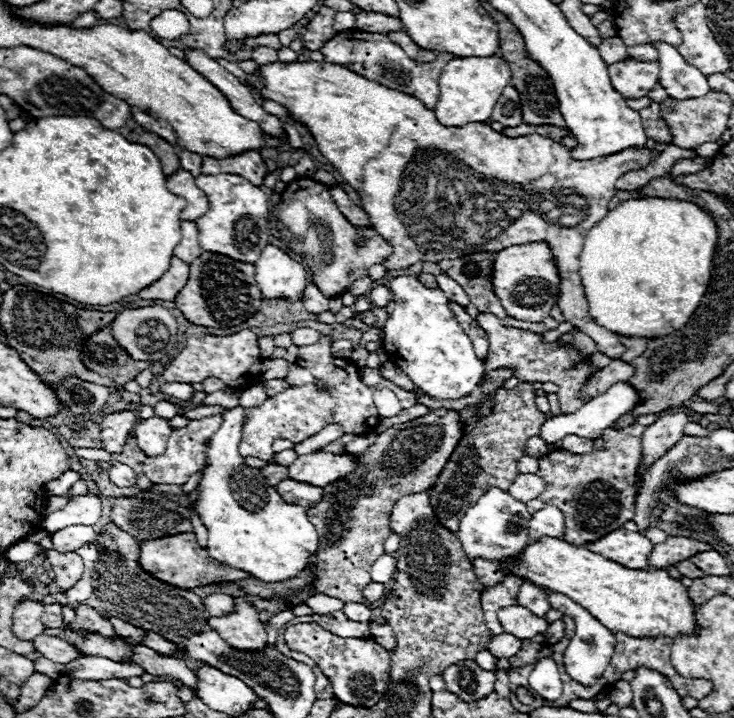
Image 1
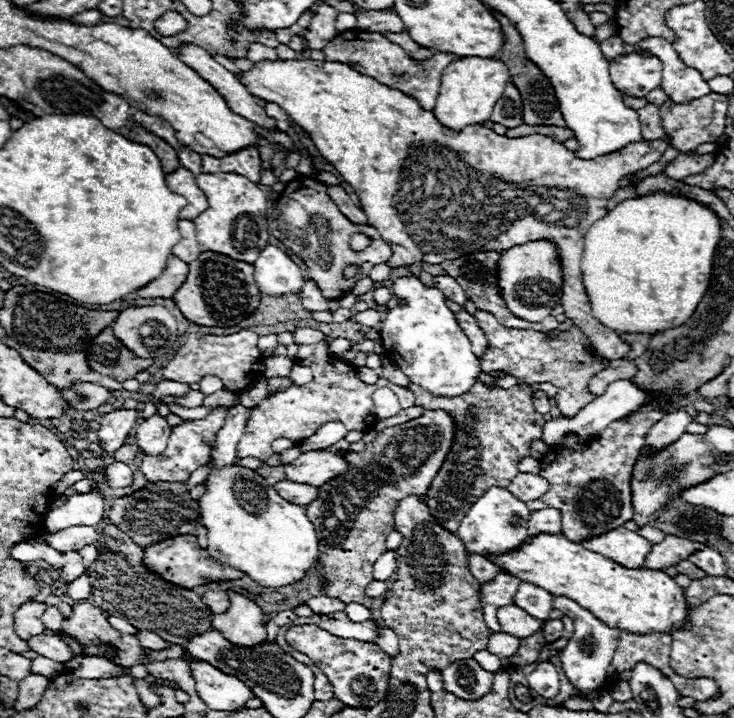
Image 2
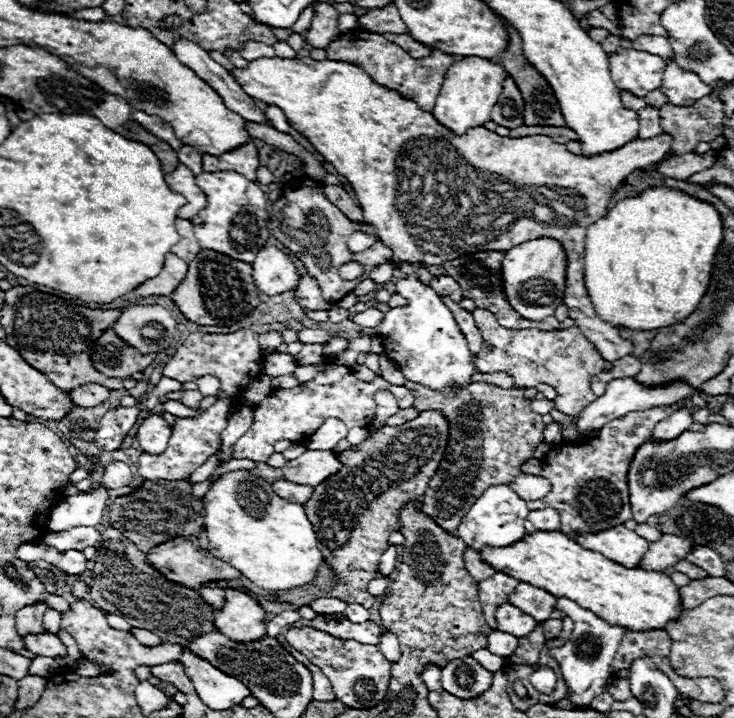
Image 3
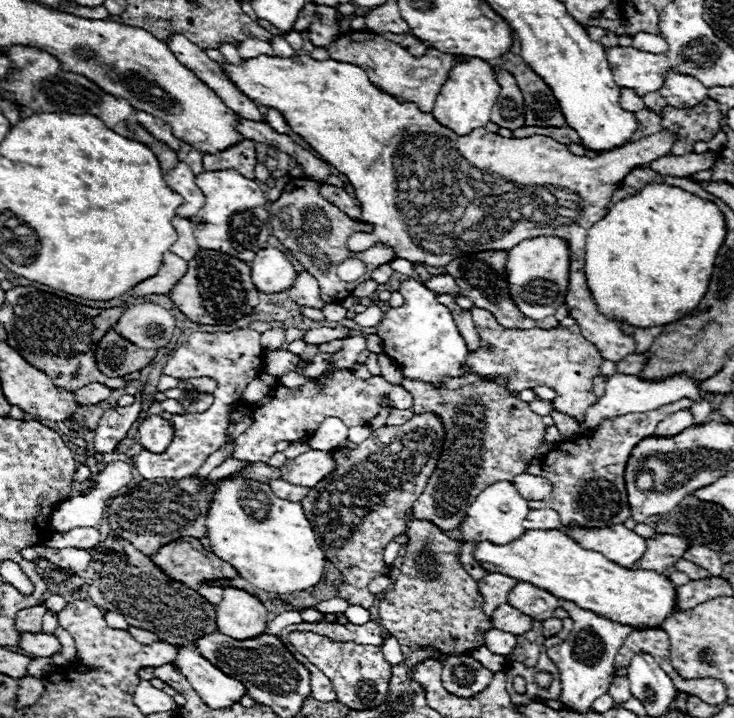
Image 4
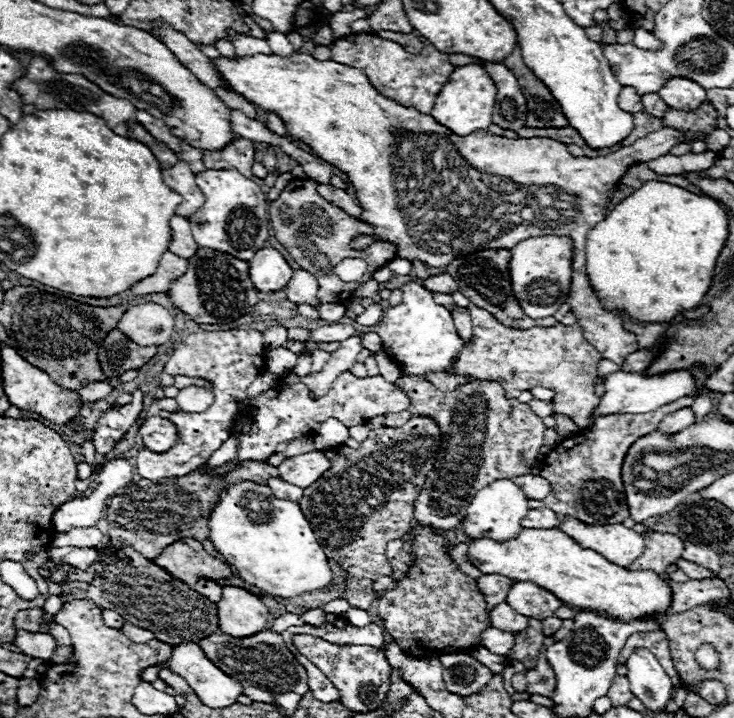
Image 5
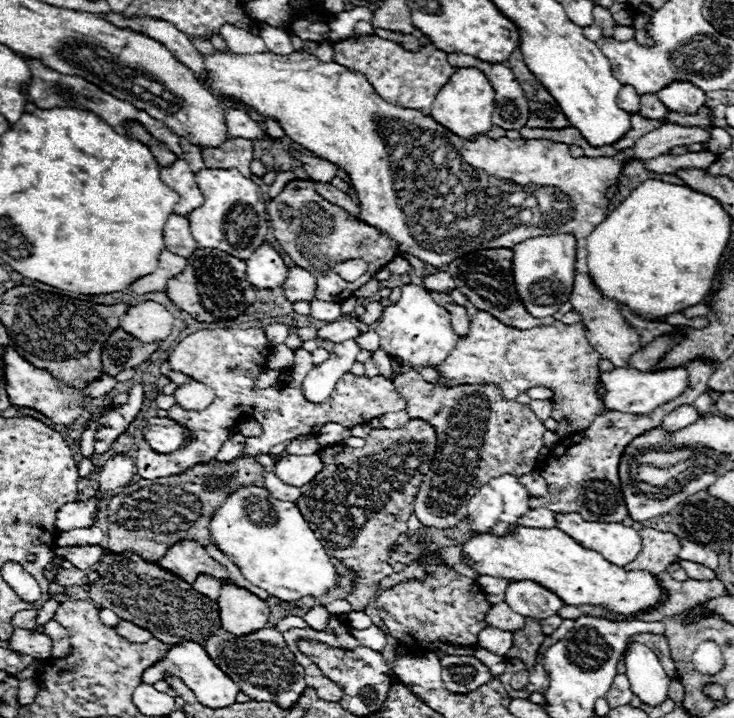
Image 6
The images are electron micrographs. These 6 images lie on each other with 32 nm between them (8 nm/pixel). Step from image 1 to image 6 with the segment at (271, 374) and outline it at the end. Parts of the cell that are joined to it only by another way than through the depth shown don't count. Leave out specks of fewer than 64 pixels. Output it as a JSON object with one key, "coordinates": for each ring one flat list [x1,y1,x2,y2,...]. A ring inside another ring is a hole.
{"coordinates":[[280,344,280,346,272,348,270,358,268,358,268,368,278,370,278,372,288,370,294,366,294,358,296,358,294,350,290,350,286,344]]}

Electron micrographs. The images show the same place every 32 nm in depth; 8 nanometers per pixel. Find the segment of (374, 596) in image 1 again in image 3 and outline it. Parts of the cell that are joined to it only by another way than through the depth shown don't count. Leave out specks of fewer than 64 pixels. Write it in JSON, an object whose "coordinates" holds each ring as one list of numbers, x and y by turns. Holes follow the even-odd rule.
{"coordinates":[[374,578,370,584,368,584,368,594,370,596,382,596,386,594,390,588,390,580,388,578]]}

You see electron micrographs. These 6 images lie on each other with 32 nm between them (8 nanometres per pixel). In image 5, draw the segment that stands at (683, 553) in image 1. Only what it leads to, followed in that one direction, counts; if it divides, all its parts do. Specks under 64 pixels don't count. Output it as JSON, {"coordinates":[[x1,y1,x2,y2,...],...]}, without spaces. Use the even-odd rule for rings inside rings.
{"coordinates":[[650,532,644,536,644,554,630,564,630,570,654,570,664,574,670,564,676,564,684,550,684,540,674,534]]}

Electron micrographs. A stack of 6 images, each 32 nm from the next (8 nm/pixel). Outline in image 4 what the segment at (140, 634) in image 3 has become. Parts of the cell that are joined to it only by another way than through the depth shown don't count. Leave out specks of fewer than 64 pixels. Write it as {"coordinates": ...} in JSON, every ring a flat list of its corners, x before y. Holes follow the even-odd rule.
{"coordinates":[[128,626,128,630,126,630,130,636,134,636,140,644,154,644,154,642,158,642,158,636,156,634,152,634,152,632,146,632,146,630,140,630,140,628,132,628,132,626]]}

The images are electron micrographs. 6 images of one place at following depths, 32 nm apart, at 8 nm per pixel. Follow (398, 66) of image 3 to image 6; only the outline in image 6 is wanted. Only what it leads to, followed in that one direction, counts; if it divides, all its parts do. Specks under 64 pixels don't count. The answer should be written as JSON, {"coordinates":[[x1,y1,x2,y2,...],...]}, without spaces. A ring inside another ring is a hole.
{"coordinates":[[368,34,368,36,352,36,348,40,334,42,332,48,334,48,334,62,366,74,370,84,378,90,378,94,384,100,404,108,420,110,422,114,430,114,436,94,456,70,454,66,448,64,446,52,438,50,432,44,426,44,420,52,408,52,396,42]]}

